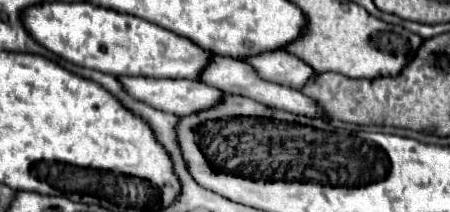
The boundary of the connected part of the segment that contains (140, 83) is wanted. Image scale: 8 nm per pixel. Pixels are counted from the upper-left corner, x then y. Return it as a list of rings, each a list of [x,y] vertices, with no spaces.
[[[123,76],[119,80],[133,98],[157,110],[171,112],[175,116],[189,116],[189,112],[201,112],[201,108],[213,108],[213,104],[219,104],[225,98],[225,92],[197,80],[169,80],[169,78],[141,78],[141,76]]]

